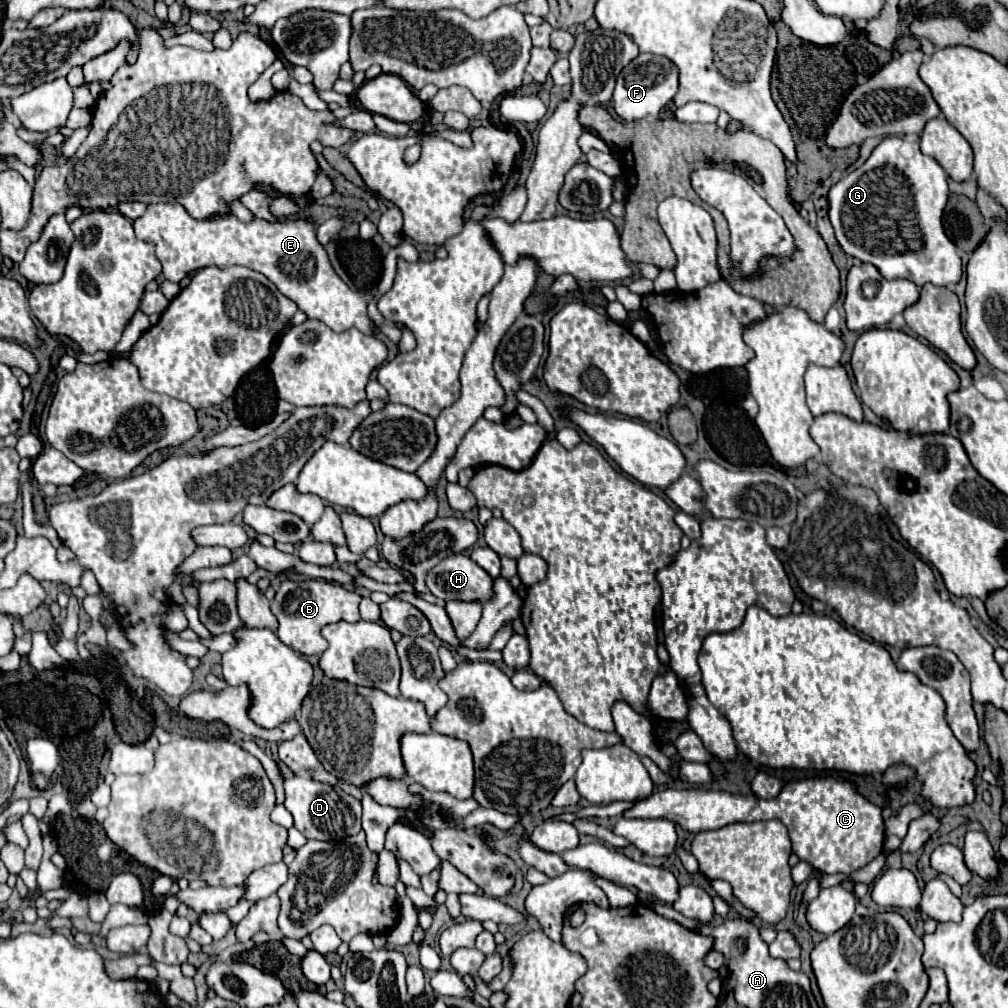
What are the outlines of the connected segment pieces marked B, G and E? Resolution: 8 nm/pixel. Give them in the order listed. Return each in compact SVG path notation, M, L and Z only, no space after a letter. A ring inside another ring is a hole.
M286 579L280 583L280 589L276 591L276 597L272 601L272 613L276 615L280 627L276 635L282 643L292 647L294 651L302 655L322 655L326 649L326 641L320 635L320 629L328 623L348 621L356 623L360 619L358 603L360 595L354 591L344 589L340 583L328 583L320 579L308 579L308 581L292 581Z
M886 137L870 153L862 167L832 185L832 189L828 191L828 217L834 227L836 239L844 253L864 263L872 263L886 279L902 277L914 281L918 287L922 287L924 283L942 287L958 283L962 277L958 247L946 237L942 227L942 211L948 199L948 175L932 157L922 155L918 147L914 157L902 157L900 147L900 137Z
M156 203L148 205L146 213L134 221L134 233L154 249L154 255L162 263L162 273L170 281L182 281L186 275L210 265L218 269L244 265L266 275L310 319L318 319L334 331L348 327L356 327L366 335L380 331L368 315L368 303L377 286L367 291L350 289L334 273L324 247L316 239L314 223L308 219L280 219L278 223L254 219L252 223L242 223L228 213L224 217L196 221L178 203Z

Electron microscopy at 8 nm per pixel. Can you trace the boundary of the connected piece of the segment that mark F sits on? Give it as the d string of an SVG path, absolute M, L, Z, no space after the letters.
M640 53L618 75L616 89L612 93L612 105L614 111L624 121L636 121L650 115L656 117L666 107L666 103L672 101L676 93L678 93L678 67L668 57L654 55L654 53Z

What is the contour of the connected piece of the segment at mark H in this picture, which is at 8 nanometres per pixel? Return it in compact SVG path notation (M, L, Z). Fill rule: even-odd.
M450 555L442 559L428 575L430 593L444 601L490 601L494 597L494 579L468 555Z

